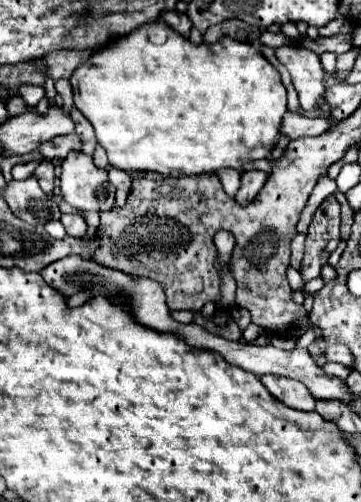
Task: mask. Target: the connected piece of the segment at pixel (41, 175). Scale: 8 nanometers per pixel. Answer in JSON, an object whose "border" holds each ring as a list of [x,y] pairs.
{"border":[[[43,160],[43,162],[37,166],[35,176],[37,176],[41,188],[43,188],[47,194],[51,194],[51,192],[53,192],[53,178],[55,178],[55,174],[53,174],[53,164],[51,164],[49,160]]]}

